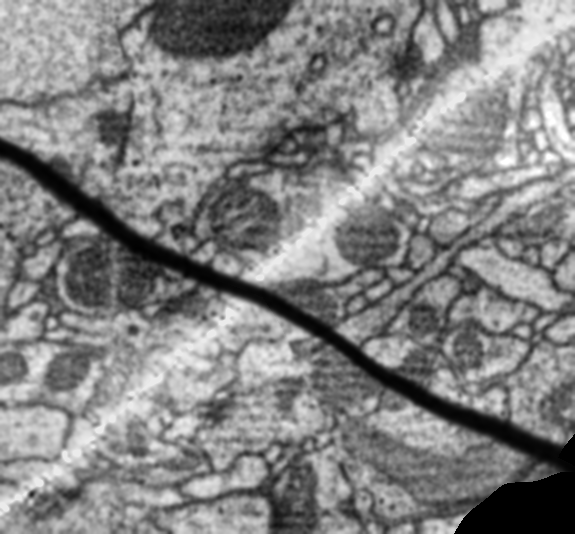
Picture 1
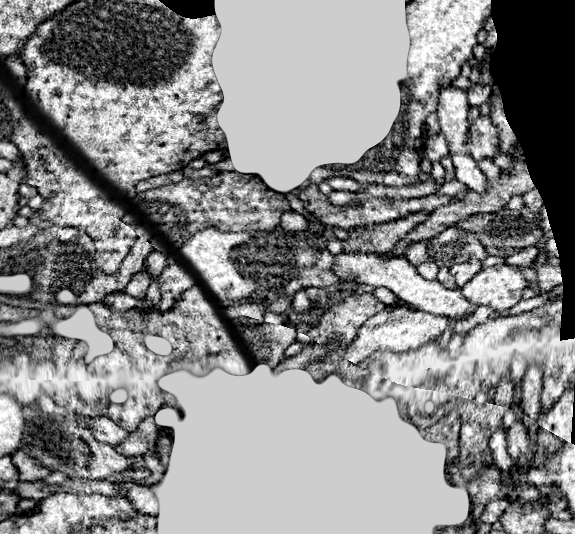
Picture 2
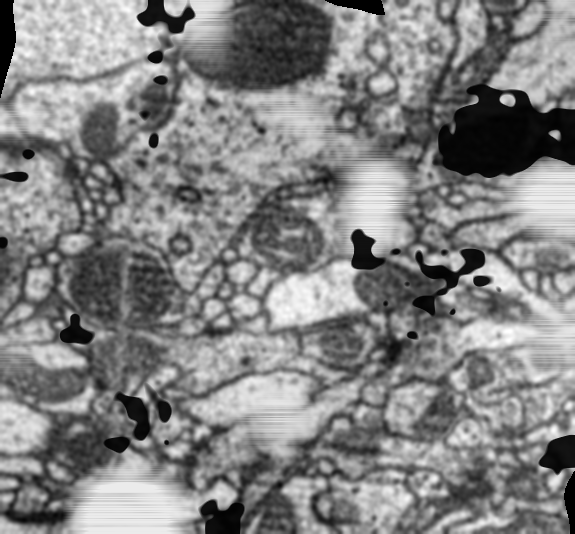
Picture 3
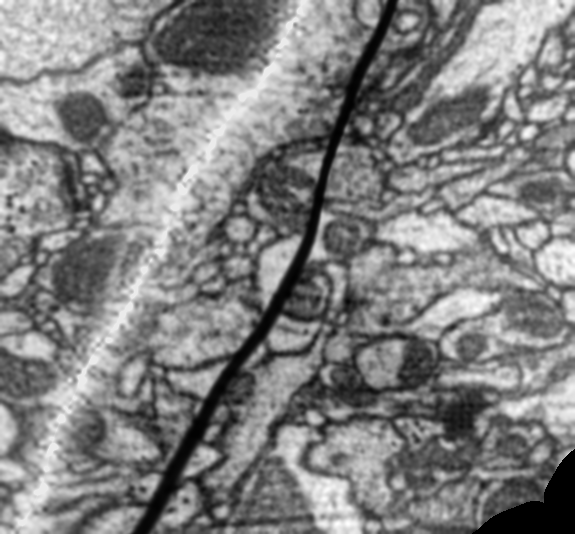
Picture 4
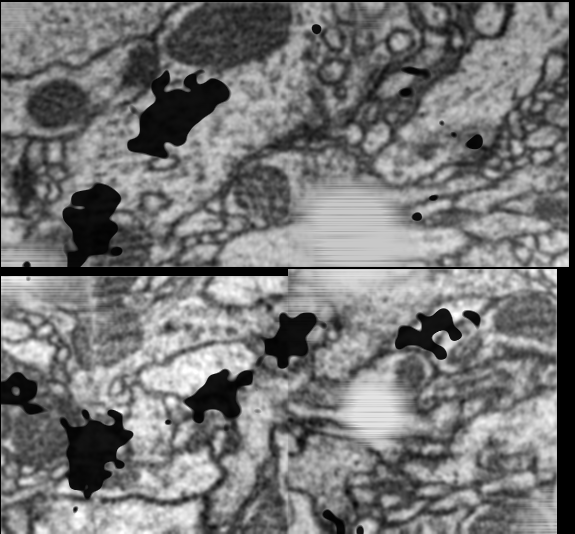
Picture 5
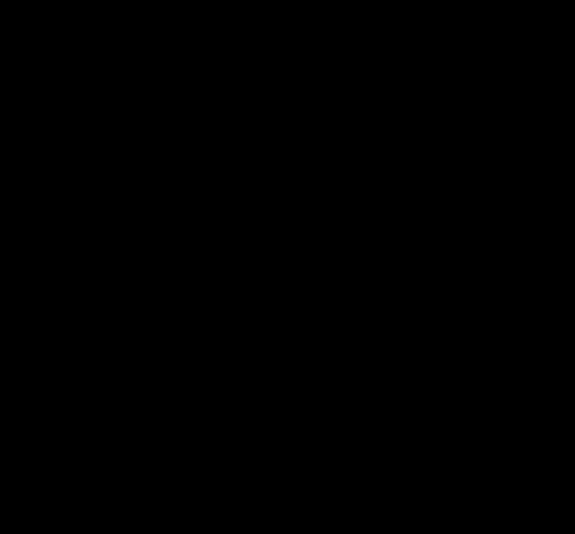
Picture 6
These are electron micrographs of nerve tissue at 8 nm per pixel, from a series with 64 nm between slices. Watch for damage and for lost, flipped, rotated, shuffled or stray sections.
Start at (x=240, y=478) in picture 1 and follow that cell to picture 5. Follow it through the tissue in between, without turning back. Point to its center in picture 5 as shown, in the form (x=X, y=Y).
(x=195, y=472)

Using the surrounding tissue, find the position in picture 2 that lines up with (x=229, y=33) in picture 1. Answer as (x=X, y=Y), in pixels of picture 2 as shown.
(x=137, y=64)

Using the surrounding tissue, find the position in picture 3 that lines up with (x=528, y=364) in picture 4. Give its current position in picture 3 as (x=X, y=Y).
(x=528, y=398)

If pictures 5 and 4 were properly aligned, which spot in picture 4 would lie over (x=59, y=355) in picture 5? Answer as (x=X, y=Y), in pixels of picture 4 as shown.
(x=59, y=354)

